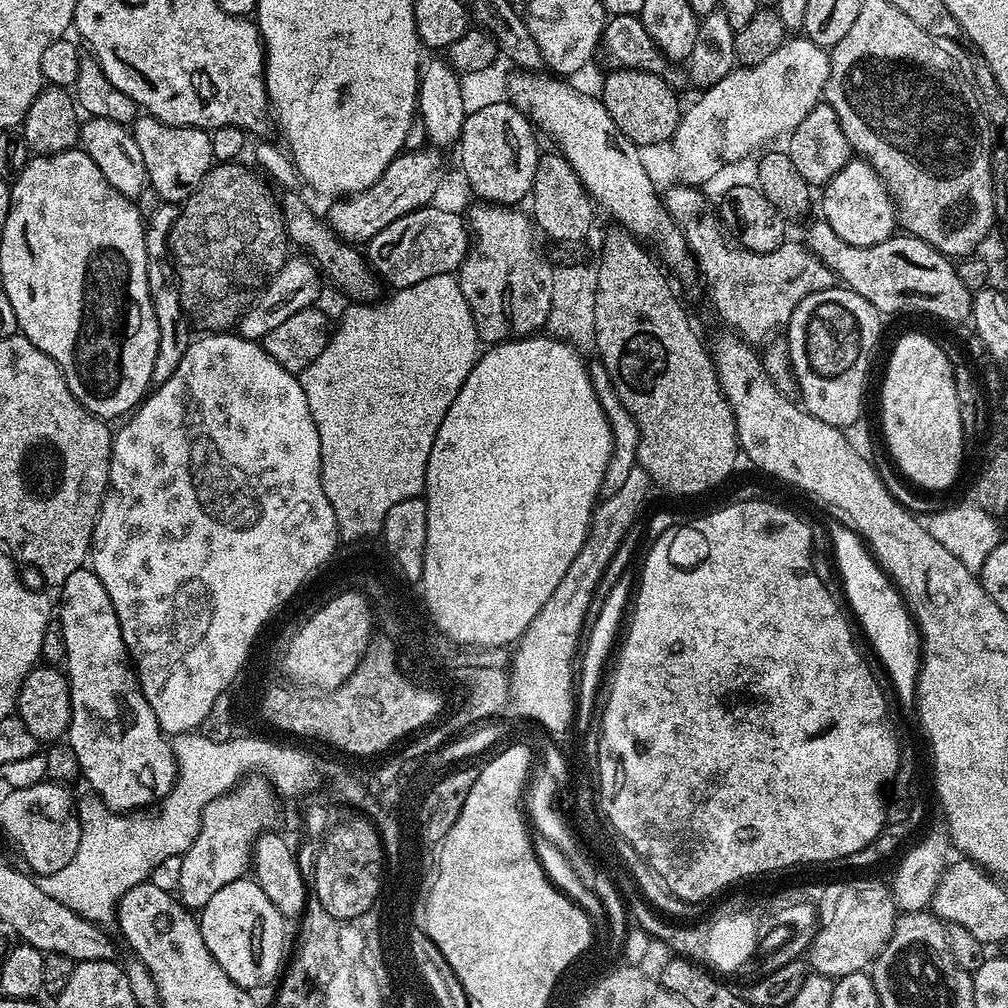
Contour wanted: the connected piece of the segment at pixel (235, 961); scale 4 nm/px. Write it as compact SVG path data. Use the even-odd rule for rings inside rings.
M241 878L230 882L230 886L222 886L222 890L218 890L218 894L214 894L214 898L199 909L198 919L206 950L210 950L214 962L230 974L235 984L257 990L281 975L286 960L286 917L280 913L278 906L274 906L274 902L270 902L270 898L266 898L262 886L258 886L255 879Z

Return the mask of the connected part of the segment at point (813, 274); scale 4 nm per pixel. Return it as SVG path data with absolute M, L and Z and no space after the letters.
M680 182L669 187L663 193L662 199L665 207L668 208L668 213L672 215L673 220L684 232L688 251L694 257L695 267L700 267L700 272L704 275L704 284L708 287L708 296L712 299L717 314L732 327L729 329L734 330L735 335L739 336L740 339L753 346L767 344L779 333L776 332L779 328L781 331L787 325L792 312L798 306L798 302L802 302L802 298L827 288L837 287L838 281L834 270L830 270L830 266L823 264L803 243L785 242L769 252L751 252L741 248L735 242L730 242L729 233L721 224L713 201L711 204L700 192L703 191L699 187Z

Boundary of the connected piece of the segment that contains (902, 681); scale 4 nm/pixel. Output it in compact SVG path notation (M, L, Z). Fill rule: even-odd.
M835 522L829 523L828 532L832 535L832 548L836 551L834 568L838 573L838 580L844 583L843 599L848 599L847 607L852 607L851 615L860 619L872 648L878 659L884 663L892 684L896 687L896 696L908 706L916 702L916 677L920 675L920 657L922 655L922 641L920 629L917 628L904 597L896 591L895 584L884 574L883 568L876 563L871 551L866 547L856 533L846 526Z

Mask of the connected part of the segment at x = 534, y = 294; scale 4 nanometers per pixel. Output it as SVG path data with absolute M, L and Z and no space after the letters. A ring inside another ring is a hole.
M476 202L466 212L466 223L470 233L468 256L460 263L458 279L460 289L470 306L476 332L485 345L501 344L503 340L520 340L524 336L535 336L547 325L553 297L554 264L540 253L536 245L537 229L527 211L506 204Z

